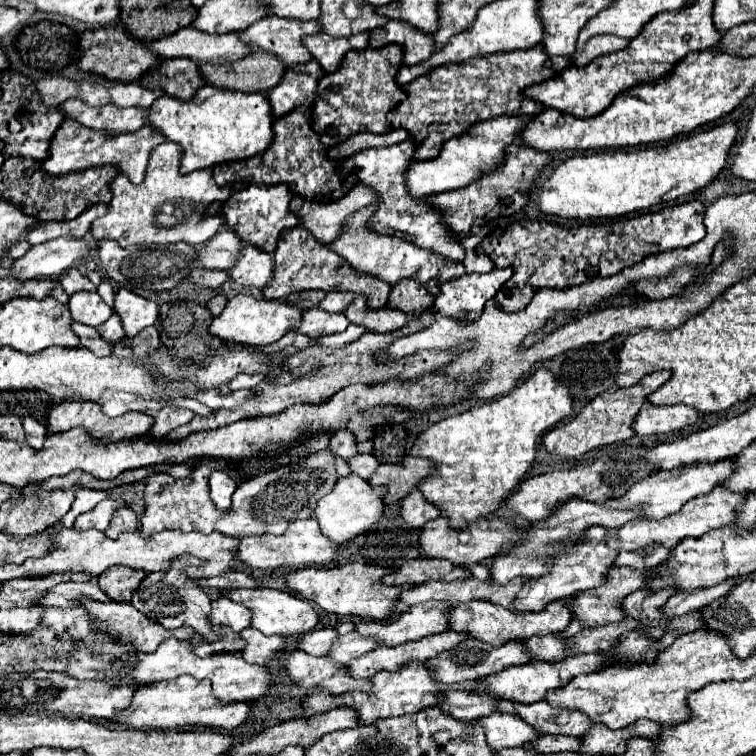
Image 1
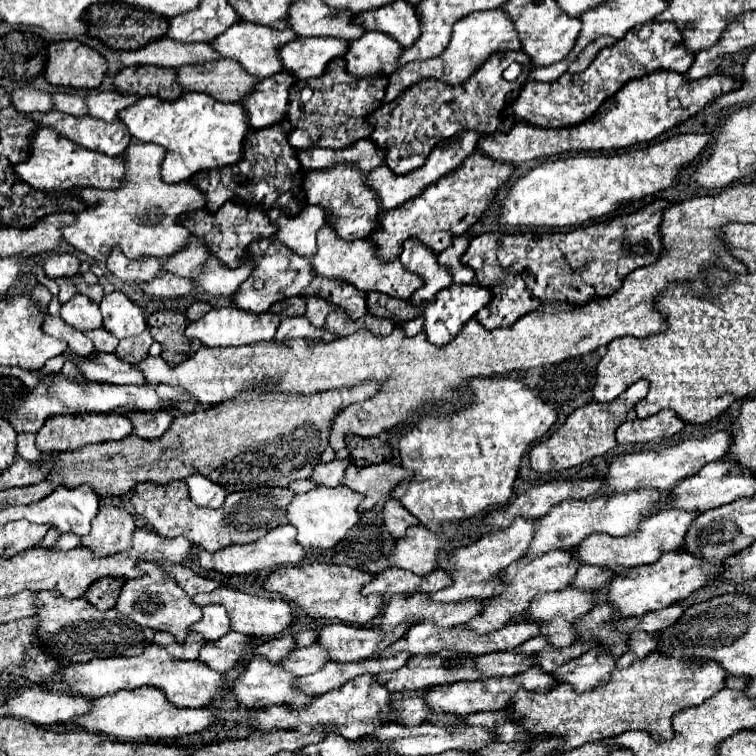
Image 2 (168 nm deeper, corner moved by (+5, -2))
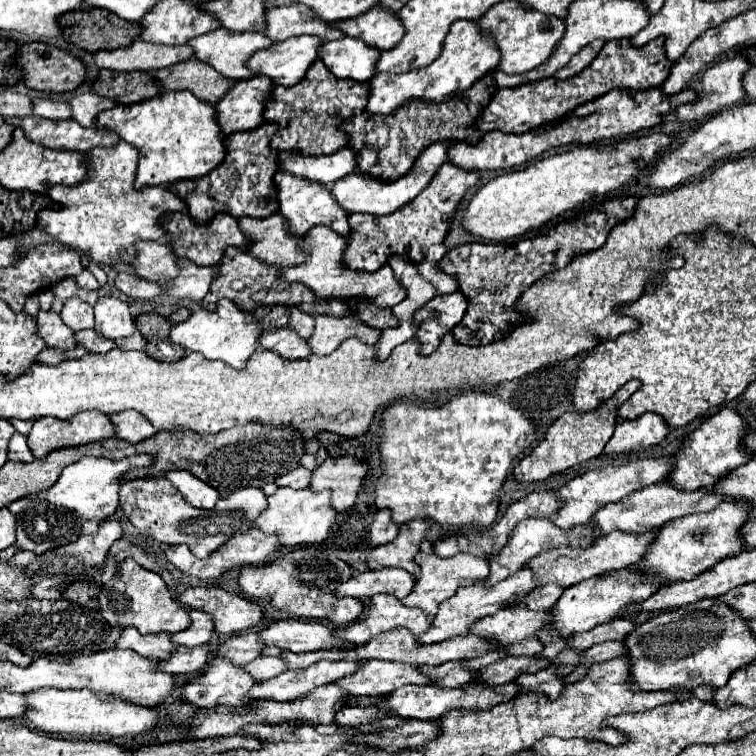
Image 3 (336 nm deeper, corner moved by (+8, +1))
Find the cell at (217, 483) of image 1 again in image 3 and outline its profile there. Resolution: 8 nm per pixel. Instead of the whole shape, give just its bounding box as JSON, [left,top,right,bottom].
[166,471,220,509]

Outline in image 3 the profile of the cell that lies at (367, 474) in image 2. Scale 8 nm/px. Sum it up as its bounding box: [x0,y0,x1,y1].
[310,457,368,511]

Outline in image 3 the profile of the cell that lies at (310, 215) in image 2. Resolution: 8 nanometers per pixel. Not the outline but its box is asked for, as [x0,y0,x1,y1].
[238,215,304,267]

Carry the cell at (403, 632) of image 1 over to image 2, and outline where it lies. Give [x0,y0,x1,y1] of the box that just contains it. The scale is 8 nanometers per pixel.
[317,624,407,662]

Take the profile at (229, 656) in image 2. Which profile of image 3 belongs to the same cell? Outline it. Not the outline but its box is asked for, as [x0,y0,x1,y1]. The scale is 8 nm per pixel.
[160,645,208,675]

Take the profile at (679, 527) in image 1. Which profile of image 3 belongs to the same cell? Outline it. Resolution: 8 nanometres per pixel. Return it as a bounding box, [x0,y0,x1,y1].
[526,529,658,587]

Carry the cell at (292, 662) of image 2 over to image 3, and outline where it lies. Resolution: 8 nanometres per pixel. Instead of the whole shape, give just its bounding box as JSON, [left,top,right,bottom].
[244,657,288,681]

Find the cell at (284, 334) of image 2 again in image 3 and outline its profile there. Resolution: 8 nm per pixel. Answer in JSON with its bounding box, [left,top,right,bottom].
[260,329,310,359]

